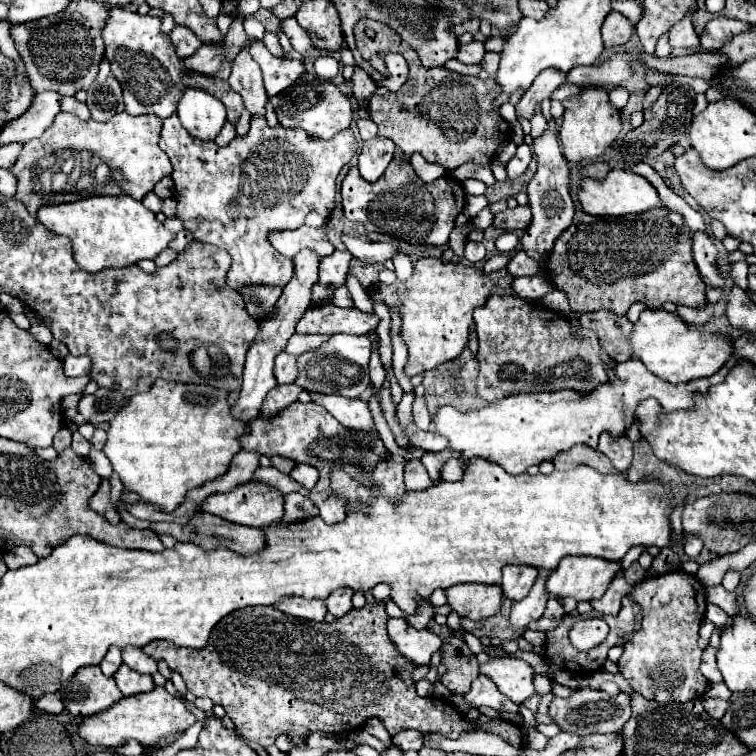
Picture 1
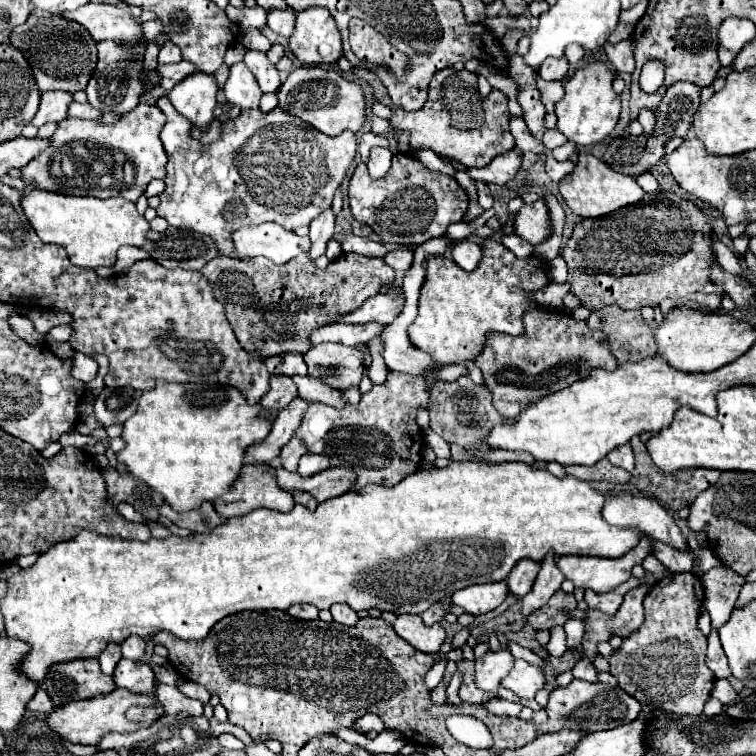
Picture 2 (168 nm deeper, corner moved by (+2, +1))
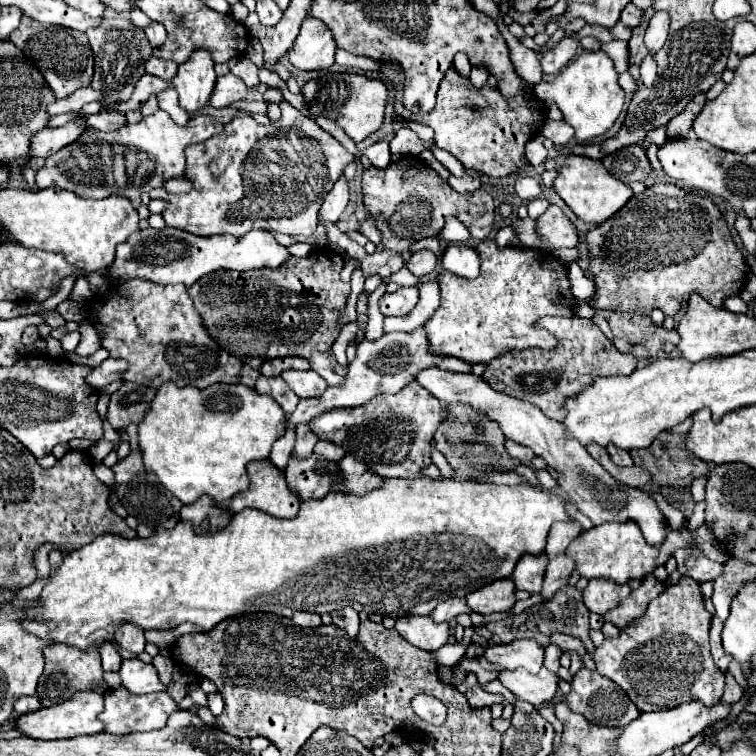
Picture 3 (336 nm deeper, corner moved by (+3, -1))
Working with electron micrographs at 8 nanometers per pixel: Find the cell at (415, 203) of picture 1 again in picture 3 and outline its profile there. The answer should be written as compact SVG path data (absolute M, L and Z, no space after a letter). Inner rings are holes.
M405 155L385 169L365 169L363 197L367 213L375 217L377 229L383 233L383 247L399 253L419 239L437 237L445 225L445 219L451 215L455 215L469 229L471 237L479 241L487 239L495 225L495 203L487 191L477 189L473 193L459 195L437 175L435 169L415 155Z

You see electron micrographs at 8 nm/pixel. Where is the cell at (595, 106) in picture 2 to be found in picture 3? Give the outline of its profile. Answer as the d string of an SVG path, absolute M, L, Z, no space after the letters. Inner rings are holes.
M583 51L577 59L573 59L551 83L537 83L535 95L545 101L555 101L565 115L565 121L575 129L575 139L579 143L589 143L595 137L603 135L619 117L623 109L625 91L617 83L619 75L611 57L605 51Z

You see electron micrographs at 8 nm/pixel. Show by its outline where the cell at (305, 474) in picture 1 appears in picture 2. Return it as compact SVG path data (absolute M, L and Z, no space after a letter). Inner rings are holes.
M308 453L308 455L304 455L304 457L300 459L298 473L300 473L302 477L308 477L308 475L316 475L316 473L328 469L328 467L330 467L328 457L324 457L324 455L310 455L310 453Z

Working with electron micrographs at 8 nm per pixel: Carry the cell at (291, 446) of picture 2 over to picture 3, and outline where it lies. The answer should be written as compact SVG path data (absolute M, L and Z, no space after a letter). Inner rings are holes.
M297 425L297 443L295 443L295 455L297 457L309 457L313 453L313 447L319 439L313 437L309 425Z

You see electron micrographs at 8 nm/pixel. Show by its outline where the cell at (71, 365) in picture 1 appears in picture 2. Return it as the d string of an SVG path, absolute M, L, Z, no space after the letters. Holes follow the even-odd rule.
M74 353L72 357L72 375L80 381L90 381L94 379L98 373L98 363L96 359L92 359L90 355L84 355L84 353Z

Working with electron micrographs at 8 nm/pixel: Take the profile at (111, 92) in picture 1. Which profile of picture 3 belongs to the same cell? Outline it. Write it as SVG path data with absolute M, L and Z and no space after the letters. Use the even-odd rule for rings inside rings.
M111 15L101 21L97 29L87 29L87 37L91 43L91 49L95 55L95 75L93 75L93 89L99 89L105 93L105 99L101 101L103 107L113 105L117 101L127 101L135 89L135 83L145 73L145 57L153 53L151 43L147 41L143 29L131 29L131 21L121 15Z

